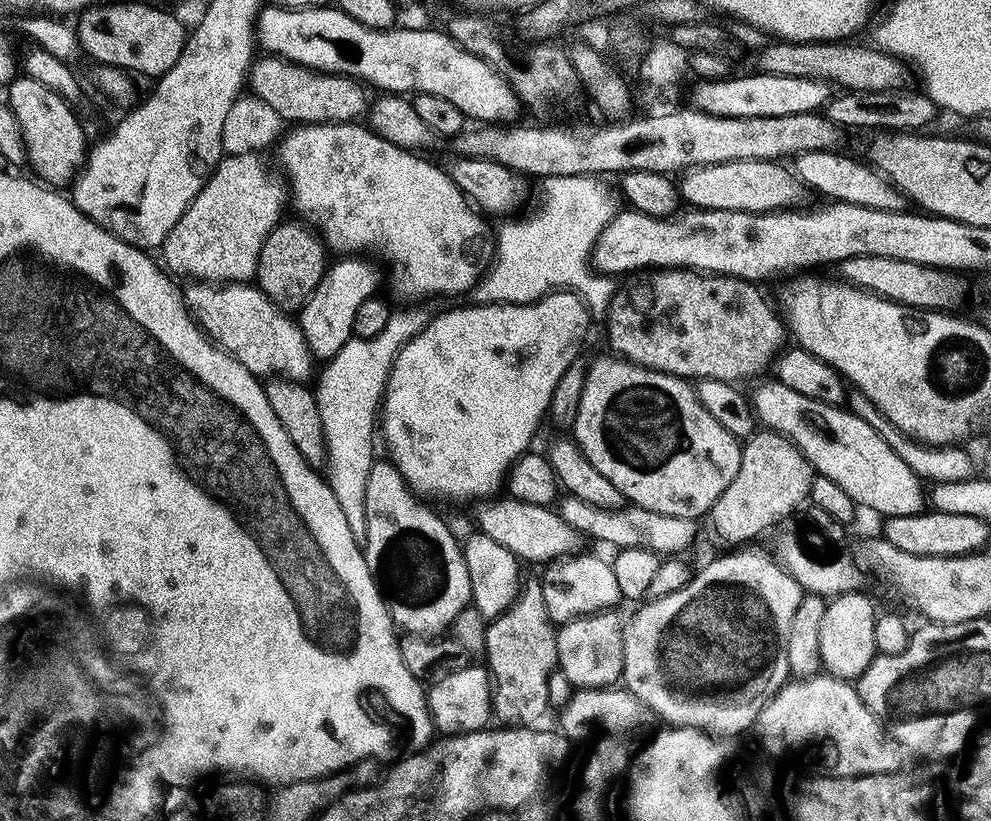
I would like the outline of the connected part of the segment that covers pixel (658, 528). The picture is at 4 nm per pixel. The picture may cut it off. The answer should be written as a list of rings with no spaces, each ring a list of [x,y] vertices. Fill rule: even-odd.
[[[565,495],[560,504],[558,516],[563,523],[568,524],[581,537],[593,536],[604,544],[613,544],[613,549],[644,548],[661,557],[668,558],[680,551],[696,536],[696,520],[683,520],[673,516],[663,516],[645,508],[628,506],[625,508],[599,508],[590,506],[590,502],[582,502],[578,498]]]

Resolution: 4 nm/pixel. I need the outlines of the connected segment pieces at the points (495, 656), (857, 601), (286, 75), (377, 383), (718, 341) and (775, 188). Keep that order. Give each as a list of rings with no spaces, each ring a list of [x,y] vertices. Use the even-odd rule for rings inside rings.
[[[534,578],[527,584],[528,581],[517,591],[509,608],[485,630],[483,659],[492,678],[492,715],[509,728],[539,725],[544,711],[550,708],[547,683],[558,668],[557,625],[548,617],[540,580]]]
[[[855,591],[831,597],[826,603],[826,614],[822,614],[822,627],[818,637],[823,671],[829,676],[849,682],[862,675],[866,666],[870,666],[870,662],[878,655],[874,642],[878,608],[872,605],[870,597],[860,595],[859,591]]]
[[[271,54],[265,55],[263,57],[265,60],[257,59],[253,63],[250,69],[250,88],[252,84],[251,91],[254,95],[261,99],[262,102],[266,102],[267,106],[270,106],[271,109],[276,110],[280,115],[281,121],[288,122],[288,120],[296,120],[297,125],[301,124],[342,124],[345,122],[355,121],[357,118],[360,118],[360,115],[367,113],[370,108],[370,99],[368,100],[369,89],[365,87],[363,83],[359,80],[353,80],[350,76],[331,76],[328,72],[316,72],[313,68],[304,68],[301,64],[292,64],[289,60],[282,60],[278,56],[273,56]]]
[[[353,338],[344,343],[342,350],[334,354],[331,360],[323,365],[320,381],[314,384],[318,418],[322,420],[322,434],[324,435],[324,451],[326,453],[326,479],[334,490],[334,498],[338,498],[338,506],[346,517],[352,535],[360,538],[365,532],[365,502],[366,474],[370,472],[374,463],[372,456],[372,431],[378,428],[378,409],[384,399],[384,386],[388,383],[388,369],[390,367],[390,352],[384,348],[375,348],[371,339]]]
[[[661,268],[647,273],[645,280],[632,284],[628,288],[628,297],[625,300],[616,300],[608,308],[608,344],[617,357],[626,359],[631,364],[640,368],[649,368],[655,372],[664,372],[667,376],[679,376],[688,382],[702,380],[726,380],[739,382],[756,376],[768,363],[773,363],[772,355],[776,352],[776,331],[782,328],[782,320],[779,315],[767,312],[768,304],[760,297],[760,292],[755,283],[739,280],[736,276],[720,276],[717,272],[698,272],[691,268]]]
[[[743,160],[689,168],[679,177],[678,196],[696,210],[731,212],[779,212],[792,210],[804,200],[806,189],[775,160]],[[684,176],[684,177],[683,177]]]

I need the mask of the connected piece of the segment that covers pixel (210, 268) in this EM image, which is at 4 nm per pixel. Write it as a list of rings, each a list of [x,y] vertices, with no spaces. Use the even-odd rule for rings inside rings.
[[[255,151],[234,153],[225,155],[215,165],[214,171],[201,186],[200,193],[189,202],[182,218],[178,218],[163,242],[162,264],[173,277],[189,276],[187,279],[192,282],[219,285],[242,284],[255,277],[262,242],[281,219],[280,207],[286,204],[286,188],[281,177],[275,171],[268,172],[267,166],[258,157]]]

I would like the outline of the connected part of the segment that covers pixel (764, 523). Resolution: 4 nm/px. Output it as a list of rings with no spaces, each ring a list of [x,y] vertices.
[[[771,430],[753,433],[741,447],[738,474],[712,507],[715,530],[730,542],[746,542],[760,535],[809,499],[813,477],[811,464],[783,435]]]

